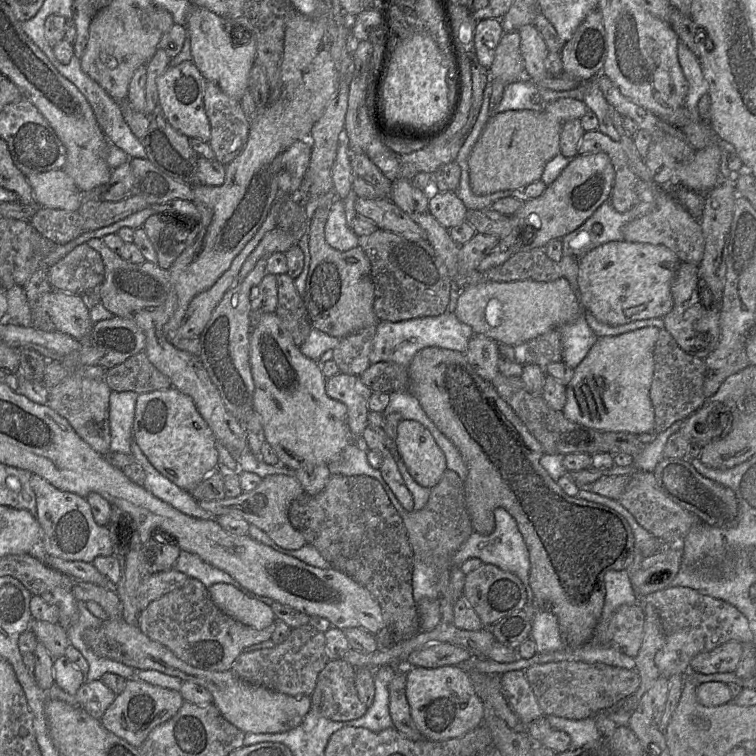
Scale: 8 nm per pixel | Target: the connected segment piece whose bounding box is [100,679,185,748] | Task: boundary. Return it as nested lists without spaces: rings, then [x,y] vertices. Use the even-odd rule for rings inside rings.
[[[139,679],[126,680],[124,690],[100,719],[101,724],[116,736],[138,748],[158,725],[172,718],[184,703],[179,691],[151,685]]]

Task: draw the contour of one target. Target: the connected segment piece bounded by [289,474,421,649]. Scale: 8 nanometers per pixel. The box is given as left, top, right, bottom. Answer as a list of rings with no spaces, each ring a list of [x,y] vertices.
[[[332,475],[321,492],[315,495],[304,493],[292,502],[289,520],[305,536],[307,543],[313,545],[330,563],[331,567],[351,577],[378,601],[384,620],[383,628],[376,635],[378,649],[393,647],[421,631],[417,603],[412,589],[414,554],[404,521],[379,481],[365,475]]]

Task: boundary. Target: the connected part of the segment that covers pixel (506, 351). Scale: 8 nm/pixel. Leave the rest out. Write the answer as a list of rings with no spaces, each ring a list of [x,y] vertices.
[[[551,330],[516,346],[500,345],[500,357],[522,366],[536,364],[541,368],[563,361],[559,330]]]

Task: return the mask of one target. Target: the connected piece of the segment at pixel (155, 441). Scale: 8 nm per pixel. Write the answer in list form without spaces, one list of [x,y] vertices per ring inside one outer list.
[[[174,387],[140,394],[136,401],[132,438],[150,463],[163,476],[192,494],[193,488],[212,471],[218,470],[217,439],[199,413],[193,399]]]

